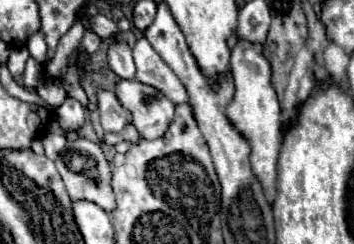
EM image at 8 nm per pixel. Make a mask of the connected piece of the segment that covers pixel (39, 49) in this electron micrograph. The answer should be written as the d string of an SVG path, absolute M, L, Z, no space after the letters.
M37 31L37 33L33 33L27 39L27 49L29 49L31 57L35 57L37 63L41 63L43 59L47 59L47 43L45 43L43 31Z

